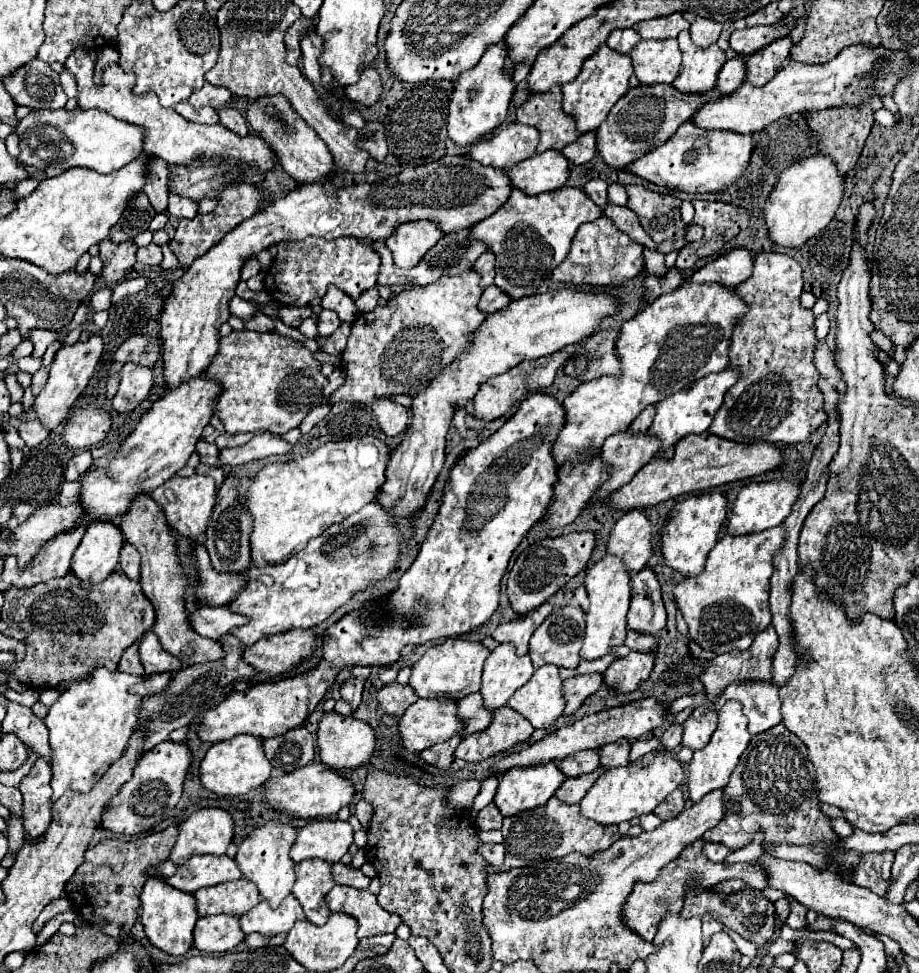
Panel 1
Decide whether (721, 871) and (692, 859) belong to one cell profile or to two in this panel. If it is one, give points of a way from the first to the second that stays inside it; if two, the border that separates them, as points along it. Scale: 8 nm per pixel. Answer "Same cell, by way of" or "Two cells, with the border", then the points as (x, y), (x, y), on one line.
Same cell, by way of (696, 867)

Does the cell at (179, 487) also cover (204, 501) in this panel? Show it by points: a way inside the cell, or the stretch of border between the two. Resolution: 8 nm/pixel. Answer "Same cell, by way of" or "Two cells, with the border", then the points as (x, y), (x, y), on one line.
Same cell, by way of (196, 494)

